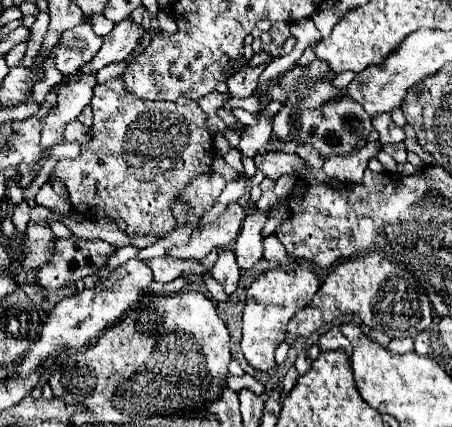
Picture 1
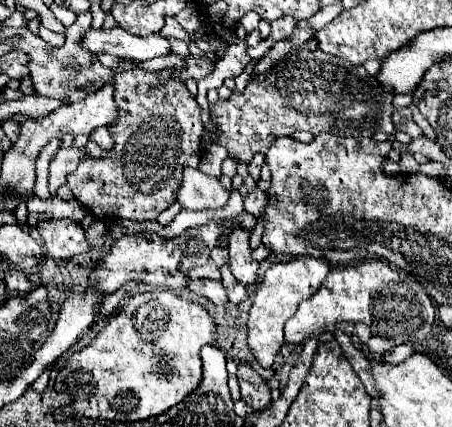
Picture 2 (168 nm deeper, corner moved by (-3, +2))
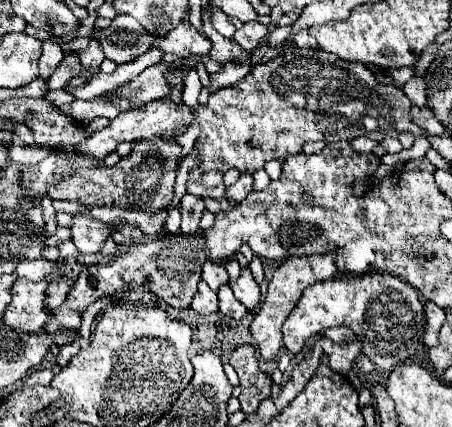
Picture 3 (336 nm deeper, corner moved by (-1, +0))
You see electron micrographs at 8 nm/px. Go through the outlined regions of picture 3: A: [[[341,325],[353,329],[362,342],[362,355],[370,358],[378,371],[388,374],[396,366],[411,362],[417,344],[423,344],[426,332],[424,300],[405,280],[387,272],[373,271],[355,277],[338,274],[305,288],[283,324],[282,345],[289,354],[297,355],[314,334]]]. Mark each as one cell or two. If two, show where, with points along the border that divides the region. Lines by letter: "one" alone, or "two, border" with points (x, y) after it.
A: one

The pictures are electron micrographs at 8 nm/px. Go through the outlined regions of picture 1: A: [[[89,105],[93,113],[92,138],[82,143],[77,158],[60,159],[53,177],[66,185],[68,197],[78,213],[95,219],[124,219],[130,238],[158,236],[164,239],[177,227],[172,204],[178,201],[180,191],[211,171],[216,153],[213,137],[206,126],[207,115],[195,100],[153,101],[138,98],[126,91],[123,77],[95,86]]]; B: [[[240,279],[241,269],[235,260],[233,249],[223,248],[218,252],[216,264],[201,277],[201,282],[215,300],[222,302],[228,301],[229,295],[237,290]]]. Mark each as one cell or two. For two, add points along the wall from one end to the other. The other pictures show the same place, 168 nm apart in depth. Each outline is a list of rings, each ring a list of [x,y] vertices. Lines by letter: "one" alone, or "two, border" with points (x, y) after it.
A: one
B: two, border (209, 272), (222, 285), (228, 295)

